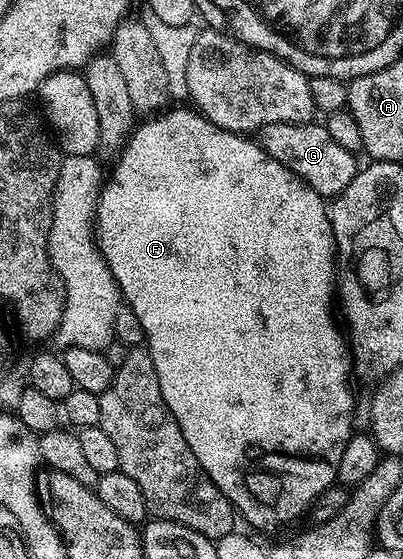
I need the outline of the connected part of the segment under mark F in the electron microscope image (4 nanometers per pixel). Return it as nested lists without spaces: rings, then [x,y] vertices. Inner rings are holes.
[[[189,108],[189,109],[190,109],[190,110],[170,110],[170,109],[167,109],[167,110],[166,110],[166,111],[165,111],[165,112],[158,112],[158,113],[155,113],[155,114],[154,114],[154,115],[153,115],[153,116],[150,116],[150,117],[147,117],[147,118],[150,118],[150,119],[148,119],[148,120],[147,120],[147,122],[142,122],[142,121],[139,121],[139,122],[138,122],[138,123],[137,123],[137,125],[135,125],[135,128],[134,128],[134,133],[133,133],[133,134],[131,134],[131,135],[130,135],[130,137],[129,137],[129,138],[127,138],[127,140],[126,140],[126,144],[125,144],[125,146],[123,146],[123,147],[121,147],[121,150],[120,150],[120,153],[119,153],[119,154],[122,154],[122,155],[120,155],[120,156],[119,156],[119,158],[118,158],[118,163],[116,163],[116,164],[115,164],[115,166],[114,166],[114,171],[112,171],[112,172],[111,172],[111,174],[110,174],[110,171],[109,171],[109,174],[108,174],[108,177],[107,177],[107,178],[106,178],[106,179],[105,179],[105,182],[104,182],[104,185],[103,185],[103,187],[102,187],[102,194],[101,194],[101,195],[100,195],[100,196],[99,196],[99,198],[98,198],[98,216],[97,216],[97,219],[96,219],[96,241],[97,241],[97,243],[98,243],[98,250],[99,250],[99,252],[101,252],[101,254],[102,254],[102,255],[103,255],[103,256],[104,256],[104,260],[105,260],[105,261],[106,261],[106,263],[107,263],[107,264],[108,264],[108,268],[109,268],[109,269],[110,269],[110,271],[111,271],[111,272],[112,272],[112,276],[113,276],[113,277],[114,277],[114,279],[115,279],[115,280],[116,280],[116,284],[117,284],[117,285],[118,285],[118,290],[119,290],[119,291],[120,291],[120,292],[121,292],[121,294],[122,294],[122,301],[123,301],[123,303],[125,303],[125,305],[126,305],[126,306],[127,306],[127,307],[128,307],[128,306],[129,306],[129,305],[130,305],[130,310],[131,310],[131,312],[132,312],[132,313],[134,313],[134,318],[135,318],[135,320],[136,320],[136,321],[138,321],[138,326],[139,326],[139,328],[140,328],[140,329],[142,329],[142,334],[143,334],[143,336],[144,336],[144,337],[146,337],[146,339],[144,339],[144,345],[145,345],[145,347],[146,347],[146,349],[147,349],[147,350],[149,350],[149,351],[150,351],[150,355],[151,355],[151,356],[152,356],[152,364],[156,364],[156,372],[157,372],[157,373],[158,373],[158,379],[159,379],[159,380],[160,380],[160,392],[164,392],[164,404],[168,404],[168,408],[169,408],[169,409],[170,409],[170,411],[171,411],[171,412],[172,412],[172,416],[176,416],[176,424],[180,424],[180,432],[184,432],[184,440],[188,440],[188,448],[192,448],[192,452],[196,452],[196,460],[197,460],[197,461],[198,461],[198,464],[199,464],[199,467],[200,467],[200,469],[201,469],[201,470],[203,470],[203,471],[204,471],[204,472],[208,472],[208,476],[209,476],[209,477],[210,477],[210,479],[211,479],[211,480],[212,480],[212,481],[213,481],[213,482],[214,482],[214,483],[215,483],[215,484],[216,484],[216,488],[220,488],[220,492],[221,492],[221,493],[222,493],[222,495],[223,495],[223,496],[225,496],[225,498],[226,498],[226,499],[228,499],[228,500],[229,500],[229,501],[230,501],[230,503],[231,503],[231,504],[232,504],[232,505],[233,505],[233,506],[234,506],[234,509],[235,509],[235,511],[237,511],[237,513],[238,513],[238,514],[239,514],[239,515],[240,515],[240,518],[241,518],[241,521],[242,521],[242,518],[243,518],[243,520],[244,520],[244,521],[246,521],[246,522],[247,522],[247,524],[248,524],[248,525],[250,525],[250,526],[251,526],[251,528],[252,528],[252,529],[254,529],[254,530],[278,530],[278,529],[280,529],[280,528],[281,528],[281,526],[286,526],[286,525],[288,525],[288,524],[289,524],[289,522],[294,522],[294,521],[296,521],[296,520],[297,520],[297,518],[302,518],[302,517],[304,517],[304,516],[305,516],[305,514],[306,514],[306,517],[307,517],[307,515],[309,515],[309,514],[310,514],[310,513],[311,513],[311,510],[312,510],[312,507],[313,507],[313,506],[314,506],[314,505],[315,505],[315,503],[317,503],[317,501],[318,501],[318,499],[319,499],[319,498],[321,498],[321,496],[322,496],[322,493],[323,493],[323,492],[325,492],[325,490],[326,490],[326,489],[327,489],[327,488],[329,488],[329,486],[332,486],[332,485],[335,485],[335,483],[337,483],[337,482],[338,482],[338,465],[339,465],[339,464],[340,464],[340,456],[344,456],[344,448],[345,448],[345,447],[346,447],[346,445],[347,445],[347,444],[348,444],[348,440],[349,440],[349,439],[350,439],[350,436],[351,436],[351,433],[352,433],[352,427],[350,427],[350,425],[352,425],[352,424],[353,424],[353,422],[354,422],[354,394],[353,394],[353,392],[352,392],[352,391],[350,391],[350,378],[351,378],[351,379],[352,379],[352,362],[351,362],[351,359],[350,359],[350,358],[349,358],[349,357],[348,357],[348,342],[347,342],[347,339],[346,339],[346,338],[345,338],[345,337],[344,337],[344,334],[343,334],[343,331],[342,331],[342,334],[341,334],[341,332],[340,332],[340,331],[338,331],[338,326],[337,326],[337,324],[336,324],[336,323],[334,323],[334,314],[333,314],[333,312],[332,312],[332,311],[330,311],[330,302],[331,302],[331,306],[332,306],[332,299],[333,299],[333,298],[334,298],[334,297],[335,297],[335,294],[336,294],[336,251],[335,251],[335,249],[334,249],[334,233],[333,233],[333,232],[332,232],[332,224],[331,224],[331,223],[330,223],[330,216],[329,216],[329,213],[328,213],[328,206],[327,206],[327,203],[326,203],[326,202],[325,202],[325,201],[324,201],[324,199],[322,199],[322,198],[321,198],[321,196],[320,196],[320,195],[319,195],[319,194],[318,194],[318,193],[316,193],[316,192],[315,192],[315,190],[313,190],[313,189],[312,189],[312,187],[310,187],[310,186],[309,186],[309,184],[308,184],[308,183],[307,183],[307,182],[305,182],[305,181],[304,181],[304,180],[300,180],[300,176],[296,176],[296,175],[295,175],[295,174],[294,174],[294,173],[293,173],[293,172],[291,172],[291,171],[290,171],[290,170],[289,170],[289,169],[288,169],[288,168],[284,168],[284,164],[280,164],[280,163],[279,163],[279,162],[278,162],[278,161],[277,161],[277,160],[275,160],[275,159],[274,159],[274,157],[273,157],[273,156],[271,156],[271,154],[270,154],[270,153],[268,153],[268,151],[266,151],[266,148],[265,148],[265,145],[262,145],[262,144],[259,144],[259,143],[258,143],[258,146],[257,146],[257,144],[256,144],[256,143],[254,143],[254,142],[253,142],[253,140],[252,140],[252,139],[250,139],[250,138],[253,138],[253,137],[250,137],[250,136],[247,136],[247,135],[246,135],[246,134],[245,134],[245,133],[240,133],[240,134],[234,134],[234,133],[233,133],[233,132],[231,132],[231,131],[230,131],[230,130],[225,130],[225,129],[224,129],[224,128],[220,128],[220,127],[219,127],[219,126],[217,126],[217,125],[216,125],[216,124],[214,124],[214,123],[212,123],[212,122],[210,122],[210,121],[209,121],[209,119],[207,119],[207,118],[206,118],[206,117],[205,117],[205,115],[203,115],[203,114],[202,114],[202,113],[199,113],[199,112],[198,112],[198,110],[197,110],[197,109],[194,109],[194,108]]]

